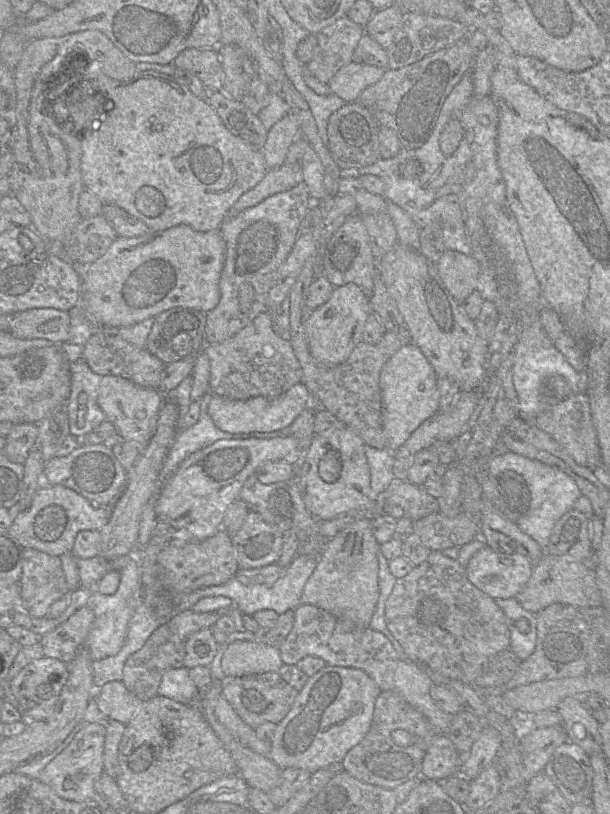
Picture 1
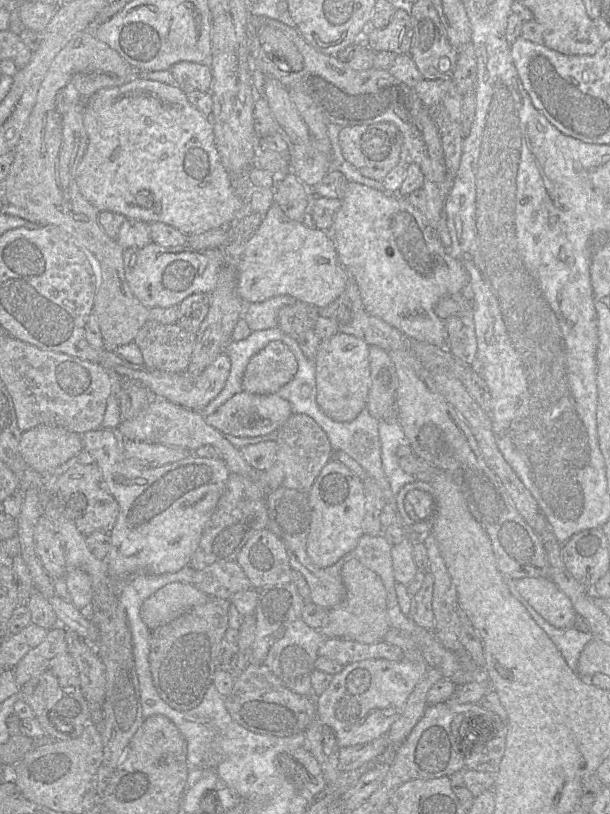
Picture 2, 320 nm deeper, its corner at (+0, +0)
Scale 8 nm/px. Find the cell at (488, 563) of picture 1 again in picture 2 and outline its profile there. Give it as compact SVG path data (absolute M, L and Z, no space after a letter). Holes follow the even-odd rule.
M525 577L515 580L521 596L546 621L560 629L573 628L578 615L571 600L551 579Z

